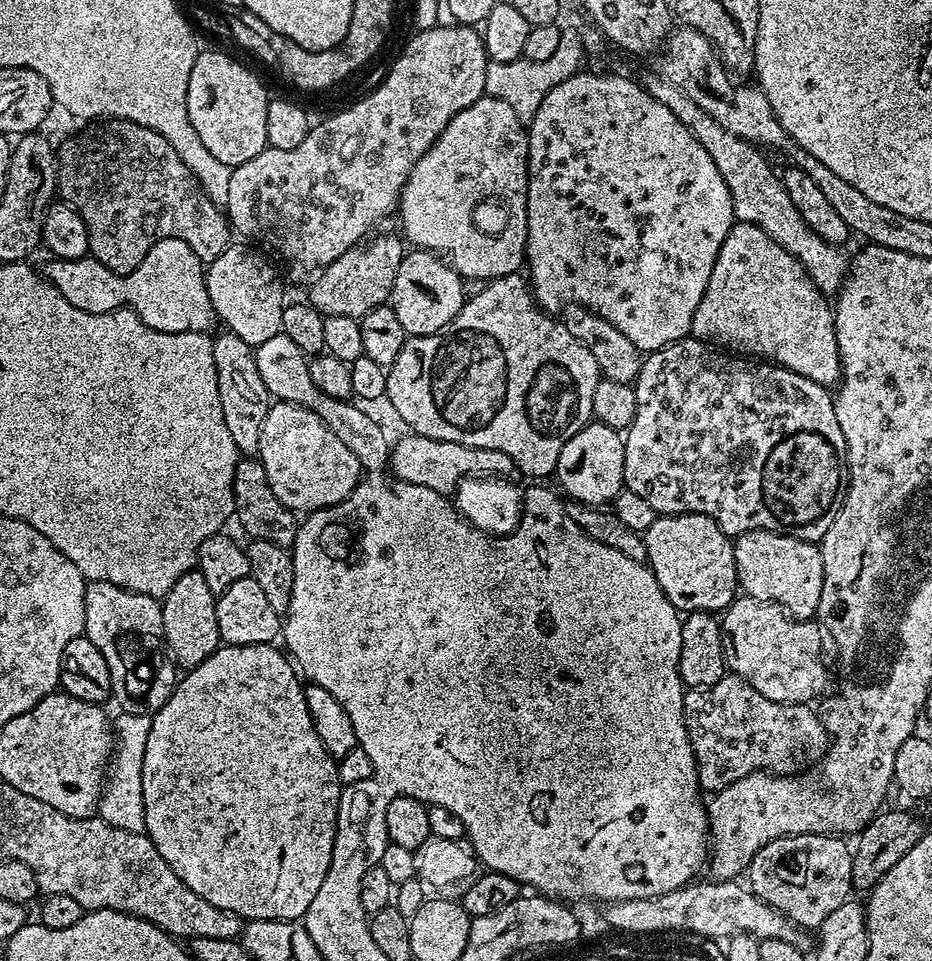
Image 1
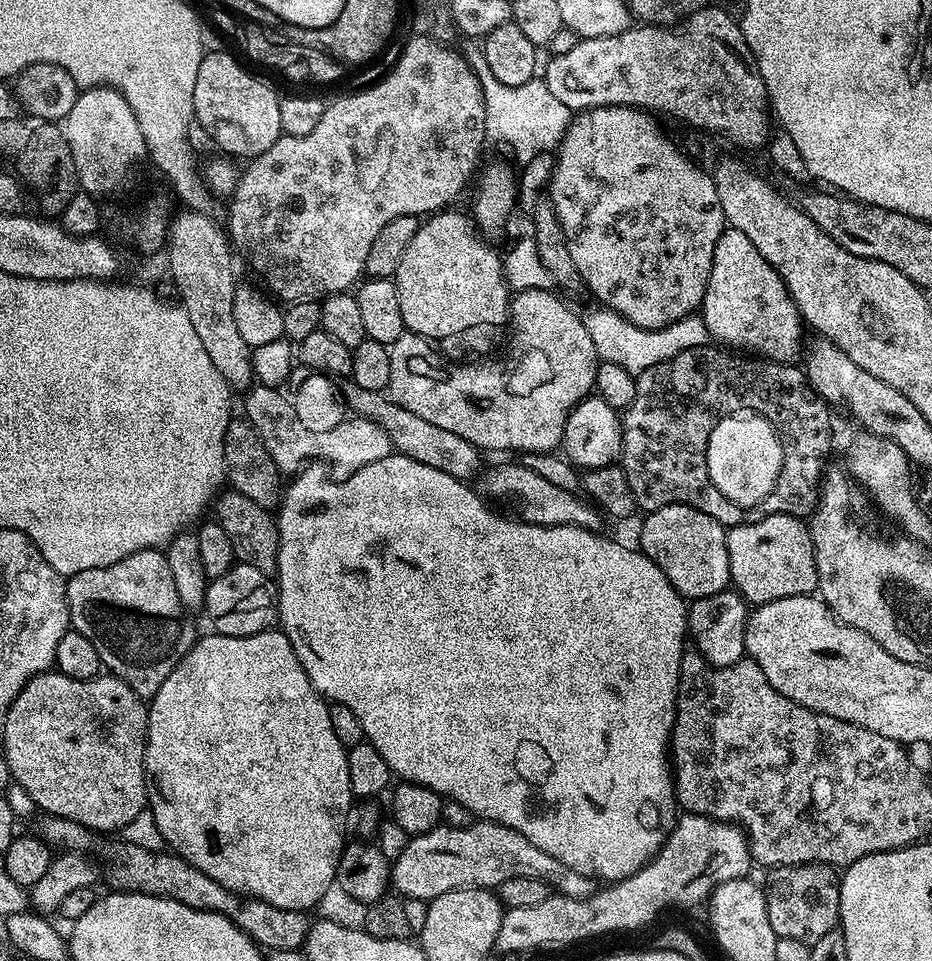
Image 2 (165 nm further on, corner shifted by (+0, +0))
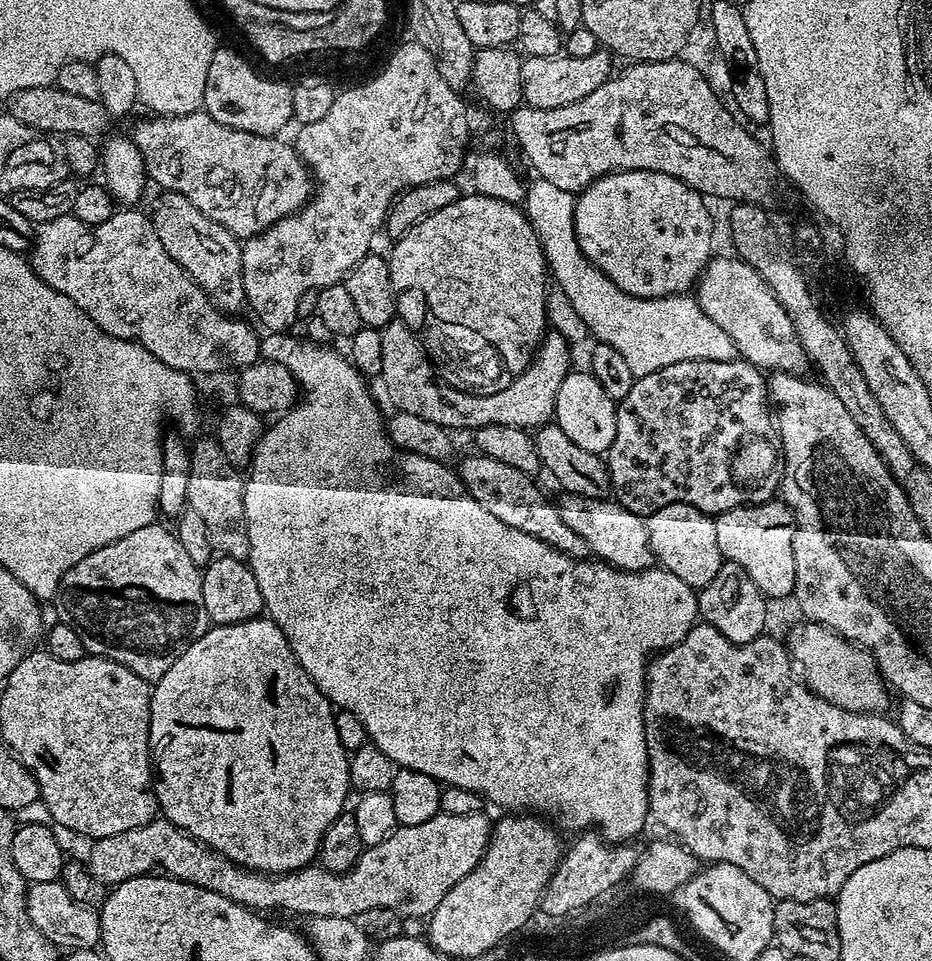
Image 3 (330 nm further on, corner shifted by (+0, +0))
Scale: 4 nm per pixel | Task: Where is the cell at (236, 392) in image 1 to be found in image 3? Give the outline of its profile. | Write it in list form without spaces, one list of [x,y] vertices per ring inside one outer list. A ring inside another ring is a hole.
[[[161,191],[159,195],[160,197],[152,204],[150,219],[162,246],[166,246],[166,254],[170,254],[170,258],[174,258],[174,262],[178,262],[178,266],[182,266],[182,270],[186,270],[190,274],[193,282],[212,299],[213,304],[221,312],[225,314],[239,313],[239,308],[243,309],[246,304],[242,286],[242,262],[240,261],[241,241],[231,232],[226,231],[218,222],[206,218],[206,214],[202,214],[202,210],[198,210],[198,206],[194,206],[194,202],[190,202],[190,198],[177,192]]]

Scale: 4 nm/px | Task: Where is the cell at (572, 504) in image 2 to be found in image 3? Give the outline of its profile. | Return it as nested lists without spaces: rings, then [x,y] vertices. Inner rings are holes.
[[[567,493],[559,501],[558,510],[562,522],[586,542],[589,551],[612,567],[628,572],[638,572],[655,565],[655,556],[649,546],[647,521],[626,510],[615,499],[586,499]]]

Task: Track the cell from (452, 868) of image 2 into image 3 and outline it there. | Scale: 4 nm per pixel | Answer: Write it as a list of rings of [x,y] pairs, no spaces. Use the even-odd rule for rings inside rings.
[[[484,812],[466,814],[465,816],[445,816],[443,814],[430,818],[430,822],[418,822],[418,826],[398,826],[386,838],[377,844],[369,844],[358,862],[348,872],[327,872],[319,866],[300,868],[296,872],[254,872],[235,864],[226,854],[214,850],[201,840],[195,840],[189,832],[183,832],[178,826],[163,818],[146,822],[146,826],[134,826],[134,830],[122,830],[122,834],[107,836],[101,840],[91,841],[87,846],[86,863],[90,874],[103,884],[115,886],[130,878],[147,876],[159,870],[175,879],[193,884],[206,890],[214,890],[214,894],[222,894],[222,898],[230,898],[244,908],[253,910],[268,910],[264,908],[281,908],[284,912],[297,912],[301,918],[309,916],[351,916],[359,918],[362,910],[374,910],[374,906],[394,908],[401,916],[421,916],[427,918],[432,911],[446,898],[446,894],[478,862],[488,851],[492,839],[493,821],[487,820]]]

